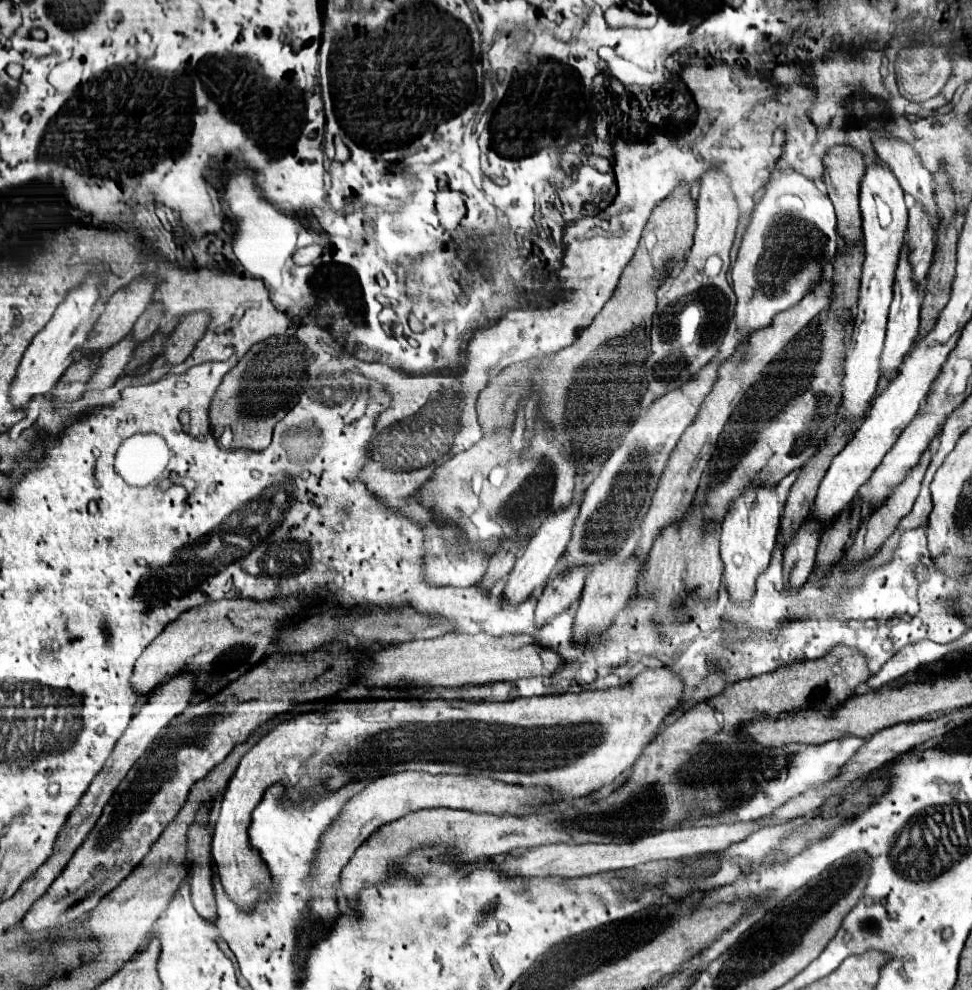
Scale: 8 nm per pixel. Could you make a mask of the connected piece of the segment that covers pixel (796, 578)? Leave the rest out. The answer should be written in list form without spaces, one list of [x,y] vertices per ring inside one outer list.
[[[806,523],[796,533],[794,541],[790,545],[786,545],[786,549],[784,549],[784,579],[786,579],[786,585],[790,589],[798,589],[798,587],[802,587],[806,583],[806,579],[812,573],[812,567],[814,567],[816,547],[818,547],[818,535],[814,533],[814,525],[812,523]]]

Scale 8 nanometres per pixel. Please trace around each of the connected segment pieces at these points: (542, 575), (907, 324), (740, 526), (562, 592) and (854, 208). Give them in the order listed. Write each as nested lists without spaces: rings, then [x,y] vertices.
[[[570,503],[568,507],[564,507],[562,511],[550,515],[540,531],[530,539],[530,543],[526,545],[524,553],[516,559],[516,565],[512,567],[508,579],[506,579],[506,585],[504,585],[504,599],[508,603],[522,603],[526,601],[540,585],[544,585],[548,581],[548,577],[552,577],[556,565],[558,565],[558,557],[562,555],[562,549],[566,549],[568,541],[570,541],[570,533],[572,533],[572,525],[574,525],[574,519],[578,515],[578,503]]]
[[[902,249],[902,261],[898,263],[898,281],[894,283],[894,301],[890,305],[886,343],[884,343],[884,351],[880,355],[880,371],[886,381],[892,381],[898,375],[900,365],[904,363],[904,357],[914,349],[914,345],[918,341],[918,329],[920,329],[920,295],[912,283],[908,249]]]
[[[750,485],[742,497],[732,501],[730,513],[724,517],[720,533],[720,559],[724,565],[722,579],[728,595],[742,607],[748,607],[754,591],[756,579],[768,569],[770,555],[776,547],[776,533],[782,513],[782,499],[772,485]]]
[[[586,567],[574,569],[574,573],[566,573],[566,577],[556,575],[538,595],[536,603],[536,629],[542,629],[548,619],[562,613],[566,607],[578,601],[586,579]]]
[[[834,147],[824,155],[824,183],[828,187],[828,197],[836,209],[838,217],[838,235],[844,239],[846,245],[862,243],[862,213],[860,213],[860,185],[866,173],[866,161],[862,153],[850,147]]]

